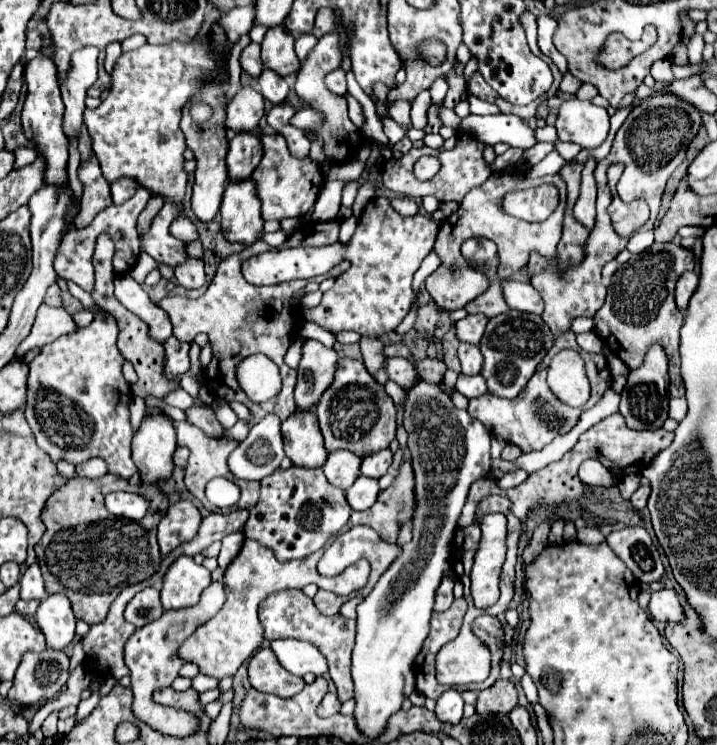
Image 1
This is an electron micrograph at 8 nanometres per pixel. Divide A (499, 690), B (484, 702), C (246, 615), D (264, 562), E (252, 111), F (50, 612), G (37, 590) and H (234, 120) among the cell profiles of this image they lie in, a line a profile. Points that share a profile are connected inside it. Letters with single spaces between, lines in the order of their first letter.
A B
C D
E H
F
G

